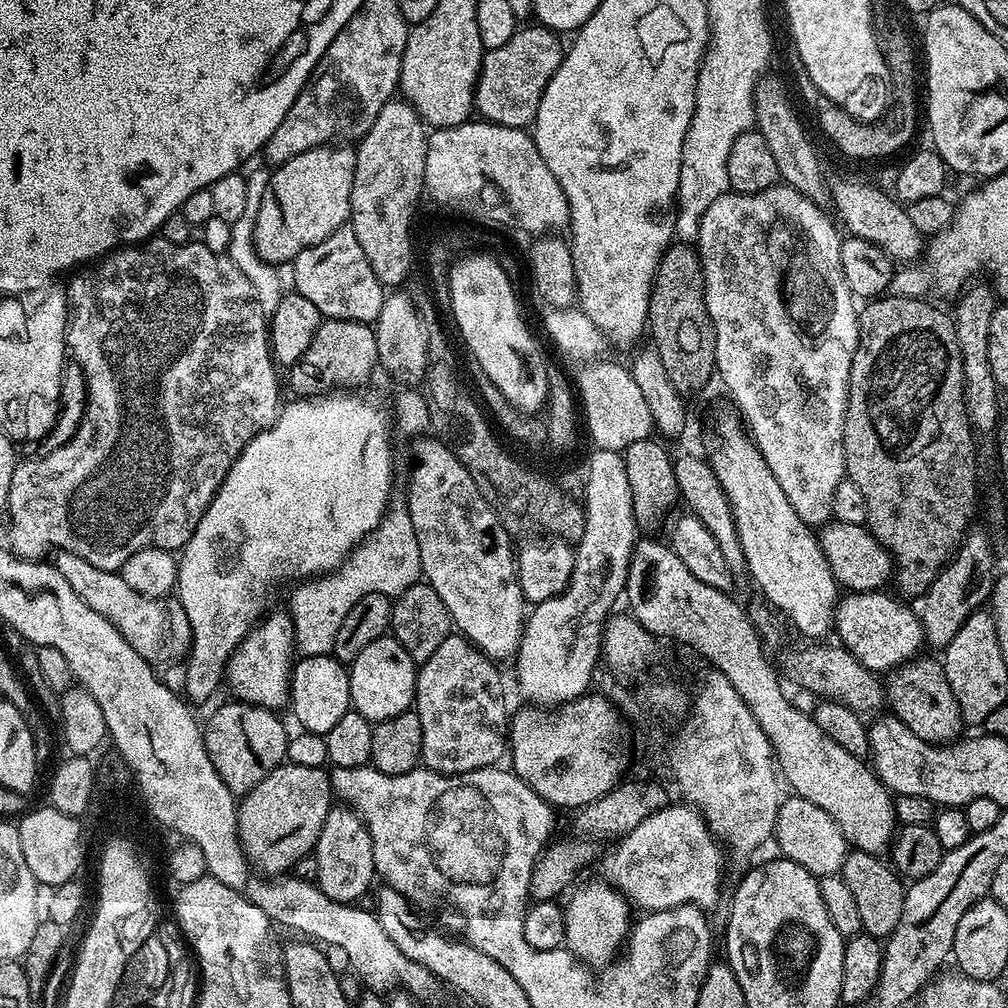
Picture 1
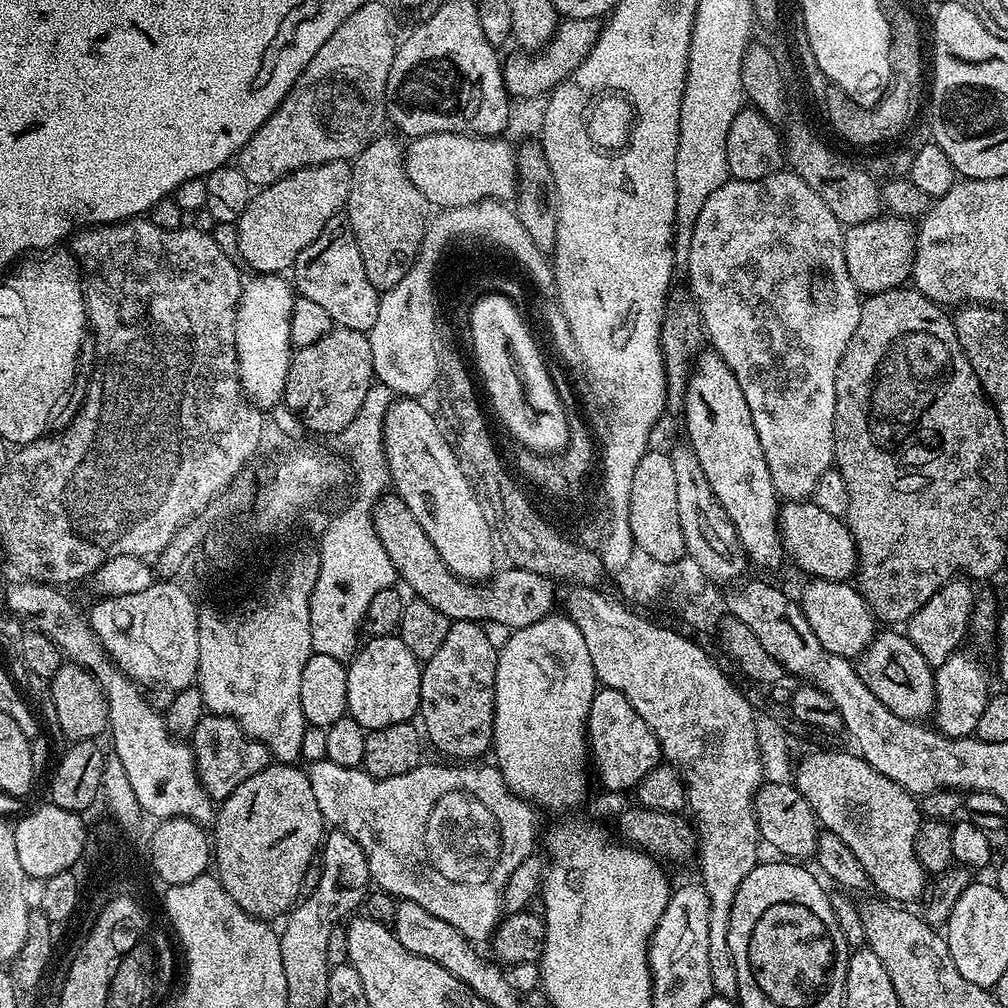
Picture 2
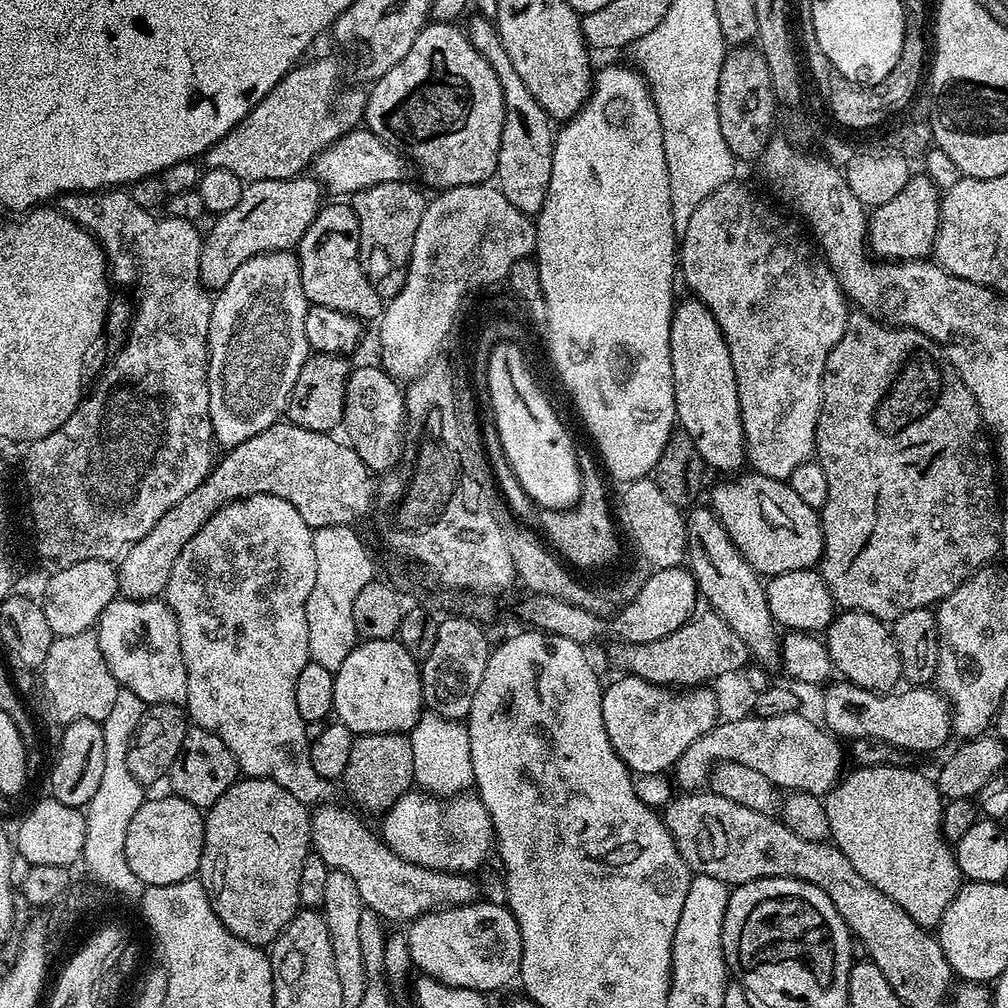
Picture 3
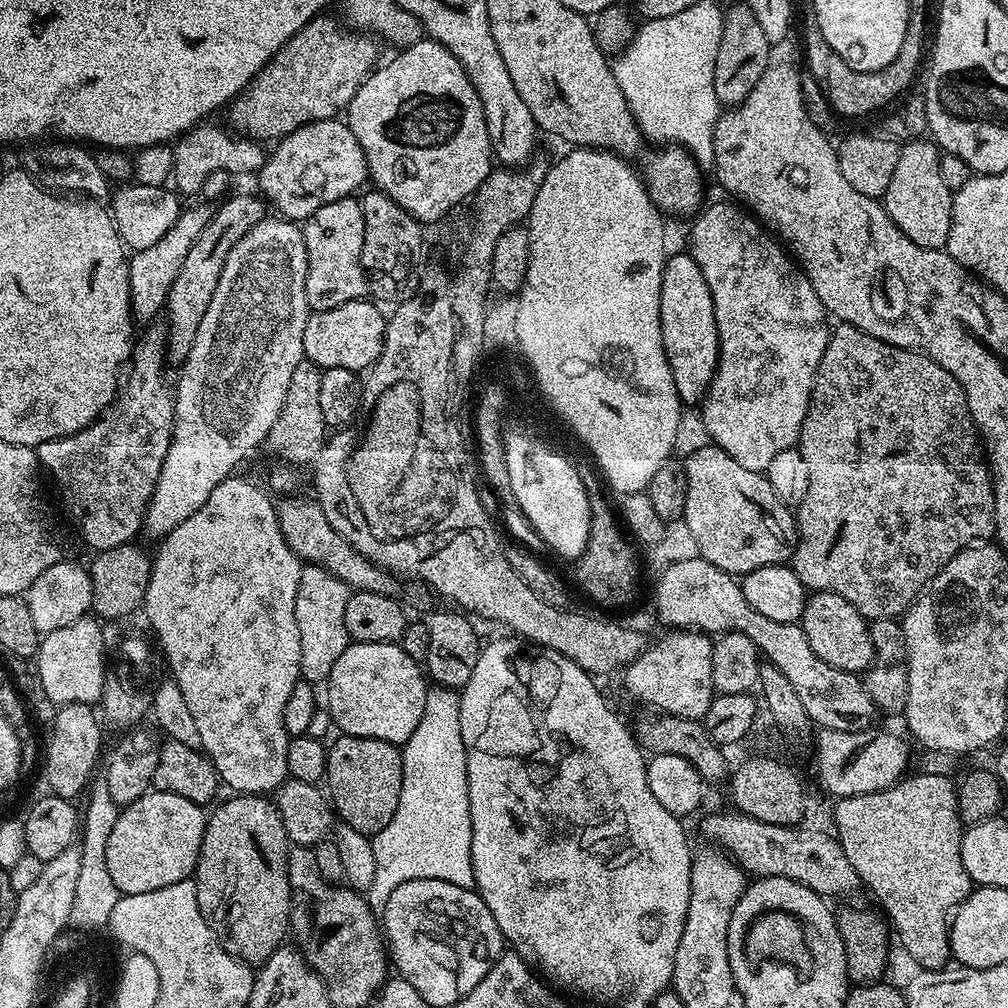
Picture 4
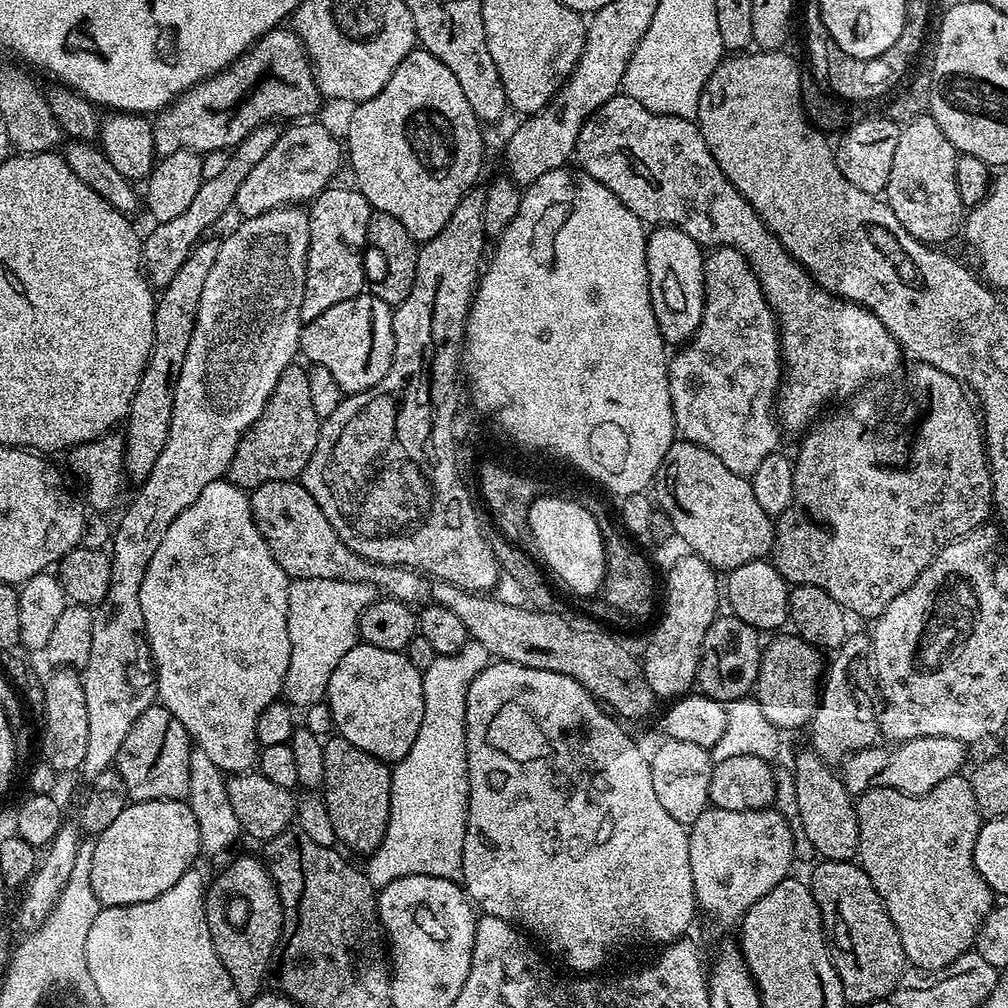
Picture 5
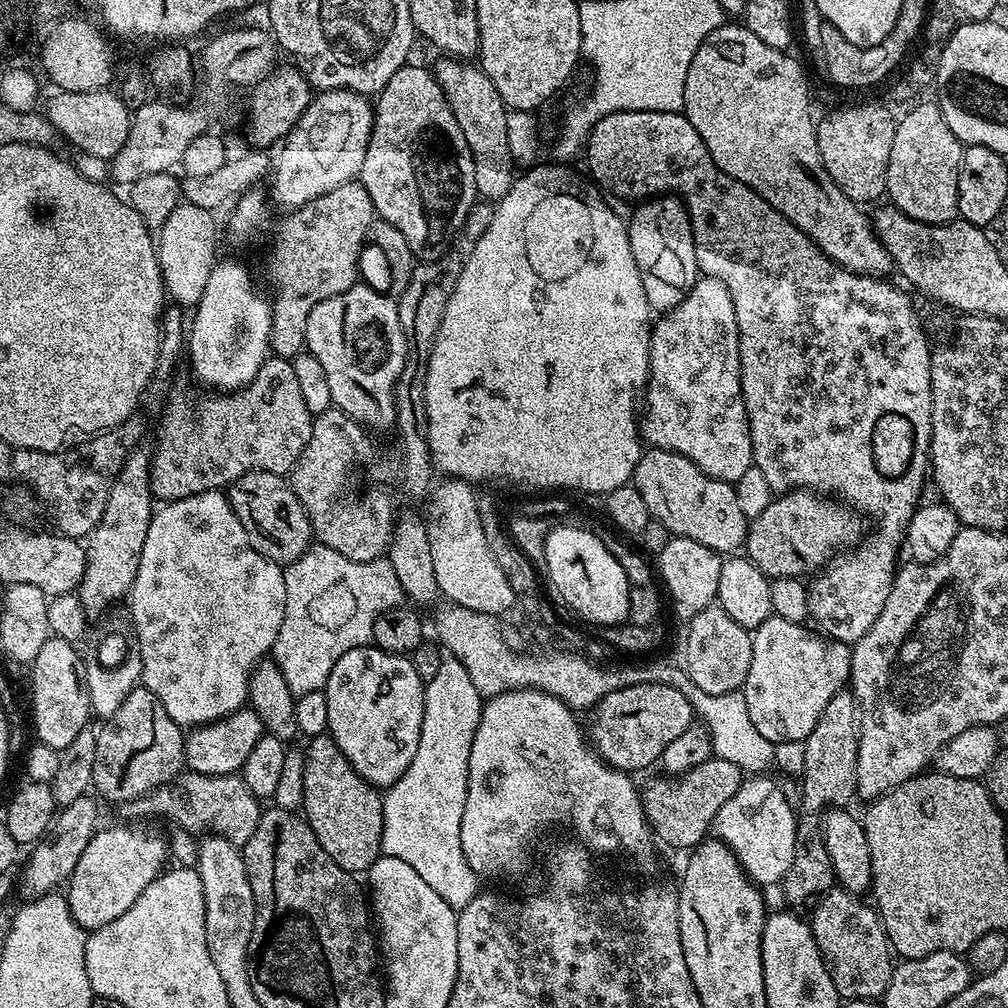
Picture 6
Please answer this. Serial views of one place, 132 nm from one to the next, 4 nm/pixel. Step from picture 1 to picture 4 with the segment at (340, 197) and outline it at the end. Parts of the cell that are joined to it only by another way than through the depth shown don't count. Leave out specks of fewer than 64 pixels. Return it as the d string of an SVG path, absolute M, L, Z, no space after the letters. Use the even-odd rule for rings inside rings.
M259 195L235 196L227 199L211 213L209 222L198 235L197 240L186 255L181 270L169 290L166 315L172 325L166 328L166 346L177 358L187 356L188 350L198 330L198 322L202 322L202 314L206 314L206 306L210 306L210 298L214 298L214 290L218 290L218 280L222 278L222 270L226 266L226 258L230 258L230 250L260 220L265 219L265 201ZM257 196L257 197L256 197ZM260 200L261 201L260 201Z

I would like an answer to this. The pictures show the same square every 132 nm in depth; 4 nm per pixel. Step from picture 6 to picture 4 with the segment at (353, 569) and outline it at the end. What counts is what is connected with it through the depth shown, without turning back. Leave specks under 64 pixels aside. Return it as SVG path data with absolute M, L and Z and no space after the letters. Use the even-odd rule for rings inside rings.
M305 563L300 570L298 594L294 602L294 618L298 622L298 638L302 638L302 658L300 675L307 683L316 686L327 681L334 662L342 658L342 650L350 643L346 622L346 602L350 595L350 586L340 580L333 572L319 564Z

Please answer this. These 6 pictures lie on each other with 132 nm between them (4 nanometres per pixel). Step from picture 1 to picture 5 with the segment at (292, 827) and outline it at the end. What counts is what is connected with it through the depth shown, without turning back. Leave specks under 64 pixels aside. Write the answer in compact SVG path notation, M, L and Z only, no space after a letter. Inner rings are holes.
M240 856L234 859L222 876L223 886L238 895L248 907L248 918L244 925L237 926L227 920L225 907L221 904L207 905L207 926L215 953L230 974L231 982L238 992L239 1000L246 1005L263 991L264 978L275 957L283 937L284 908L276 884L267 870L267 865L259 857Z

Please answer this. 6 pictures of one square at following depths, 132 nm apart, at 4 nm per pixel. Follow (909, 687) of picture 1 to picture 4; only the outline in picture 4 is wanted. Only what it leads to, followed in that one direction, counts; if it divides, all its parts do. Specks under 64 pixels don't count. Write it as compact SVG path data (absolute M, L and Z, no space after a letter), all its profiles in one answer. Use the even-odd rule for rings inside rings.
M812 592L804 601L802 623L814 654L818 654L822 662L830 662L830 666L838 670L857 674L867 673L873 667L872 659L878 655L878 649L870 638L869 621L858 614L858 610L854 610L846 598L829 592Z

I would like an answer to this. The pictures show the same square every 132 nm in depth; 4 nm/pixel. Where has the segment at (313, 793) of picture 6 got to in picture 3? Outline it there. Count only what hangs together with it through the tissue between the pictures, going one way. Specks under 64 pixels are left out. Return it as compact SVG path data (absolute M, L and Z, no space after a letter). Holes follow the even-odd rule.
M405 733L357 735L350 746L350 762L342 777L348 796L360 808L383 814L401 800L414 784L414 750Z

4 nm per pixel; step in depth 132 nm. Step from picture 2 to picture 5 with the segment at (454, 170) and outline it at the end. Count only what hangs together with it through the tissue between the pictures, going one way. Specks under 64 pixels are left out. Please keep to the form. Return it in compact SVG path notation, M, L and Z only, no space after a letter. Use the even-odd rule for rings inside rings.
M296 122L293 128L284 128L274 143L273 149L260 161L238 188L234 203L241 217L266 214L275 208L300 206L311 202L333 183L340 168L342 144L324 124Z

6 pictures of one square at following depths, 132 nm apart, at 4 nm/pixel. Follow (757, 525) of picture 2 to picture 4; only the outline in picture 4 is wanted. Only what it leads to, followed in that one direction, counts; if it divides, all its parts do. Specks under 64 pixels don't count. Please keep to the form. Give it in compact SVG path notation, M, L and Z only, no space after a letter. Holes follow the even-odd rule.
M691 254L669 255L662 274L662 298L660 299L660 325L662 346L670 362L670 374L674 374L674 386L685 405L699 405L712 386L716 363L720 357L718 326L714 318L714 298L698 262Z

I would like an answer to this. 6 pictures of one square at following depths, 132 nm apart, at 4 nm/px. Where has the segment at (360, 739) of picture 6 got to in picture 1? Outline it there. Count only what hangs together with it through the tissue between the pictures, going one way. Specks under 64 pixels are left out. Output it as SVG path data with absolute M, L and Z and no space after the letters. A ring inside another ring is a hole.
M385 634L370 642L370 646L366 646L366 650L353 659L348 668L351 707L373 722L389 720L409 711L416 699L417 671L417 661L412 660L406 650L402 650L395 636Z

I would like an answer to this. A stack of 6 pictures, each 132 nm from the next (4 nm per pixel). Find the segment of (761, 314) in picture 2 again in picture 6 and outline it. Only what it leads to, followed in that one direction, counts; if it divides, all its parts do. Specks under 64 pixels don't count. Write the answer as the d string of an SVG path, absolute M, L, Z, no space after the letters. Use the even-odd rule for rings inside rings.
M701 275L697 279L696 285L686 294L686 298L682 298L682 302L678 302L678 306L663 313L655 321L652 329L652 345L650 346L648 383L642 396L642 436L651 447L682 454L686 458L690 458L690 462L694 462L694 466L701 468L706 475L712 476L716 480L724 480L731 485L735 485L736 480L742 478L742 474L746 474L746 470L754 467L750 426L746 418L746 406L740 389L740 331L738 322L734 318L734 302L730 298L730 290L726 290L725 284L718 282L718 278Z

